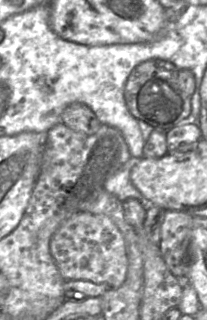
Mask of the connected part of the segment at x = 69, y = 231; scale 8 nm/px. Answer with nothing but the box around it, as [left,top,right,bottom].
[50,212,126,289]

